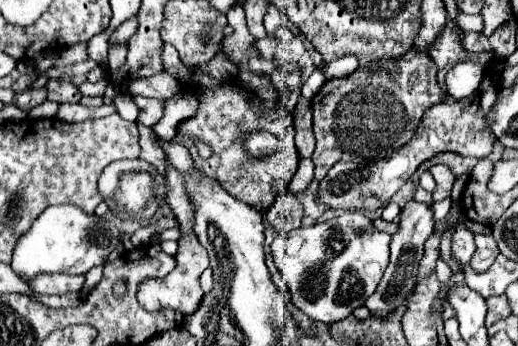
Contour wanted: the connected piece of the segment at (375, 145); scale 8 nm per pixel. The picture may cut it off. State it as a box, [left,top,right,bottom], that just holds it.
[311,49,443,181]

